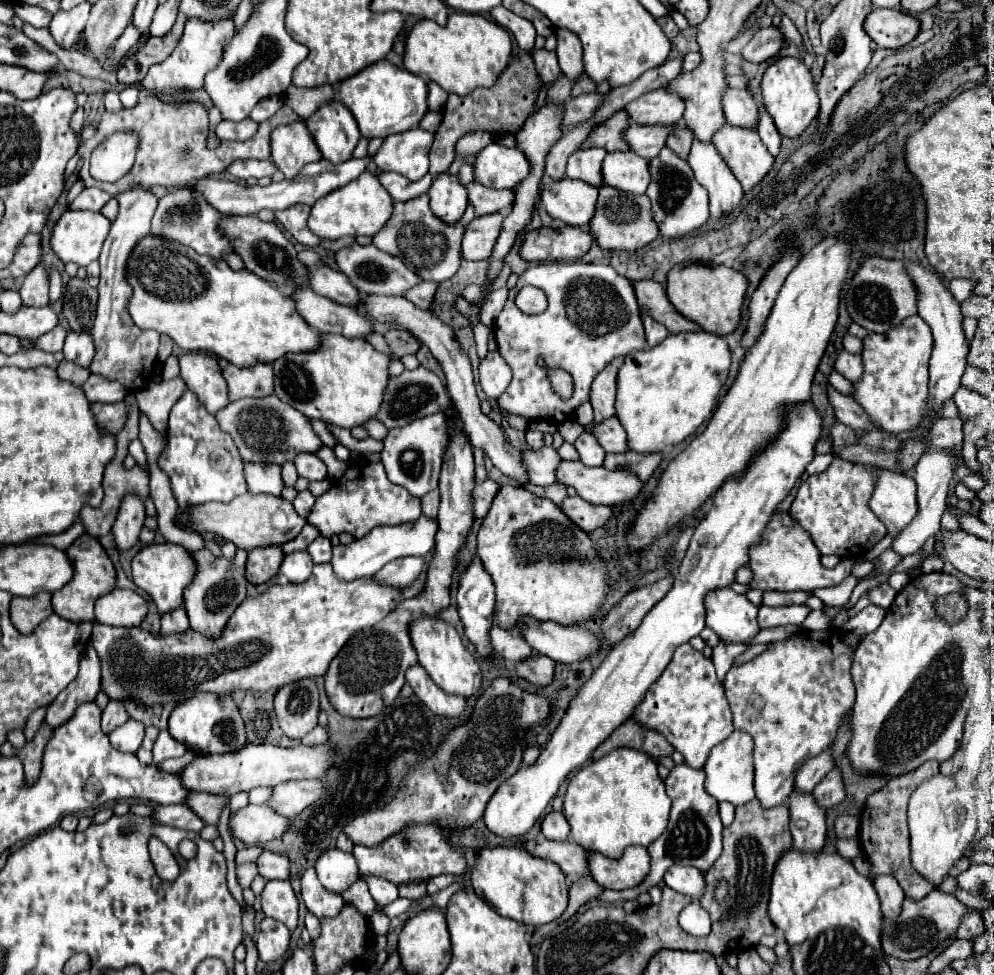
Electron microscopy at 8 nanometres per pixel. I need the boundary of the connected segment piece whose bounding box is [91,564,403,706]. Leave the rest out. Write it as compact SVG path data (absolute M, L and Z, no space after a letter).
M317 564L313 568L313 574L307 582L301 582L301 584L275 584L271 586L265 594L259 594L255 598L245 598L245 602L241 602L241 606L235 610L235 614L229 618L223 634L219 640L207 640L205 636L197 634L195 630L187 630L185 634L181 636L157 636L153 638L151 632L147 630L139 630L137 628L137 646L133 646L133 638L129 636L129 628L115 628L115 626L107 626L107 624L99 624L95 622L93 624L93 636L91 636L91 644L93 648L97 650L99 658L101 658L101 670L103 670L103 678L101 678L101 690L109 696L109 698L117 698L117 700L127 700L127 698L133 698L137 702L143 702L147 706L153 706L153 704L163 704L163 702L183 702L187 698L191 698L195 692L215 692L215 694L231 694L235 690L253 690L253 692L265 692L265 690L271 690L271 688L279 688L283 684L289 684L289 682L295 682L295 680L303 680L303 678L317 678L317 676L325 676L325 672L329 670L329 664L333 660L333 656L337 656L337 652L345 646L345 642L349 642L349 638L355 634L355 632L361 632L361 628L367 628L367 626L373 626L377 624L379 620L383 620L389 612L393 612L393 608L397 608L397 604L403 600L401 596L403 588L389 588L389 584L377 584L371 576L365 576L365 578L357 578L357 580L337 580L337 576L333 576L333 568L331 564Z

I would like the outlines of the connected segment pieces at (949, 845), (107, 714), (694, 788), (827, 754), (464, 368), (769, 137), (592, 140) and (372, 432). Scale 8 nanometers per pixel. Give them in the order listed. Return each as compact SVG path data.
M937 774L925 784L921 784L911 800L909 800L909 832L911 832L911 864L917 874L921 874L925 880L933 884L935 890L941 888L943 878L951 874L955 864L965 856L967 848L971 846L975 832L977 832L977 814L975 814L975 788L971 788L963 774L957 776L943 776Z
M109 700L107 708L103 710L103 720L101 720L101 728L105 734L109 734L111 730L115 730L117 726L125 724L129 720L129 714L125 710L123 704L117 704L117 700Z
M679 764L679 766L675 766L671 770L669 778L665 780L667 796L673 802L671 818L669 818L669 826L659 836L659 840L655 840L649 846L651 872L649 872L647 880L641 886L629 888L629 890L615 891L605 889L599 896L600 900L609 903L615 903L617 900L635 900L641 892L647 892L651 886L655 886L659 880L663 880L663 874L673 864L695 866L701 872L707 872L713 866L713 862L721 856L723 824L721 824L721 818L719 818L719 812L717 812L717 800L713 800L713 796L709 796L705 792L703 780L705 780L705 772L703 770L695 770L695 768L687 766L687 764Z
M827 748L825 752L821 752L819 756L807 760L797 776L795 776L795 790L803 792L803 794L809 794L831 770L833 770L833 758L831 758L831 748Z
M369 296L367 298L367 314L377 320L377 322L389 322L389 324L399 324L405 330L409 330L413 336L417 336L429 350L431 354L437 358L437 362L441 364L443 372L445 372L446 386L449 390L453 404L457 408L459 420L463 424L463 430L469 438L469 442L477 448L483 448L485 454L491 458L491 462L509 478L517 480L519 484L529 484L529 476L525 472L525 462L523 462L523 452L513 448L505 438L503 438L503 428L499 424L495 424L491 418L487 418L480 408L480 400L476 392L476 383L473 380L473 370L471 370L471 360L467 356L467 352L463 352L461 344L457 342L453 328L449 328L443 320L437 320L437 316L433 316L427 310L417 308L415 304L409 304L409 300L405 298L395 298L395 296Z
M759 104L759 112L761 112L761 116L759 116L759 128L757 128L757 132L759 132L761 140L763 140L763 144L767 146L769 154L773 154L777 158L777 154L781 150L781 136L777 134L777 128L775 128L773 120L767 116L763 104Z
M621 110L611 120L603 122L599 128L595 128L581 148L599 146L599 148L605 148L607 152L629 150L629 144L623 138L623 132L625 132L625 128L629 128L629 124L631 124L629 114L625 110Z
M375 418L375 420L371 420L371 422L367 422L365 424L365 428L367 428L367 432L369 432L369 436L371 438L377 438L377 440L383 440L385 436L387 436L387 428Z

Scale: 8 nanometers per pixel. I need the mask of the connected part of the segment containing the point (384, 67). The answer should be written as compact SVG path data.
M379 60L377 64L363 68L357 76L341 82L337 92L341 102L351 110L365 138L387 138L395 132L405 132L417 126L427 112L427 82L387 60Z

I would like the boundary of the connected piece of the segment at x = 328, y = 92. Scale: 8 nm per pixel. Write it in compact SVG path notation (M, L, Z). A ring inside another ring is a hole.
M325 84L325 88L297 88L291 86L285 92L285 104L289 104L299 116L309 118L317 108L329 100L335 100L335 90Z

